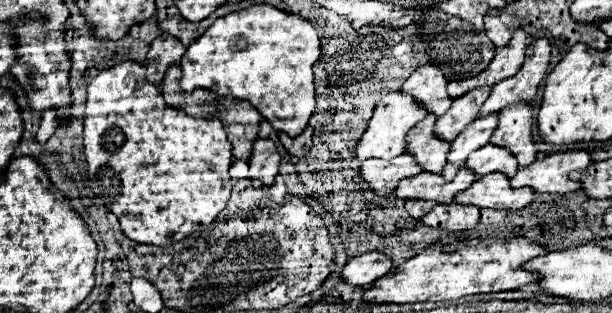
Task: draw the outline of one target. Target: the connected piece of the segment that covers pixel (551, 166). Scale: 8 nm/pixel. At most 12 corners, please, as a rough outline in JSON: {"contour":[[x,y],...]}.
{"contour":[[585,150],[539,156],[511,178],[537,194],[579,190],[571,170],[585,170]]}

